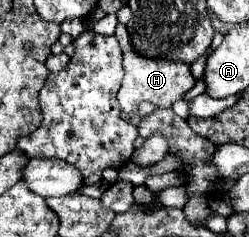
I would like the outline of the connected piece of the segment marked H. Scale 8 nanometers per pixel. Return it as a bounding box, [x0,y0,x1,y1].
[114,25,196,113]

